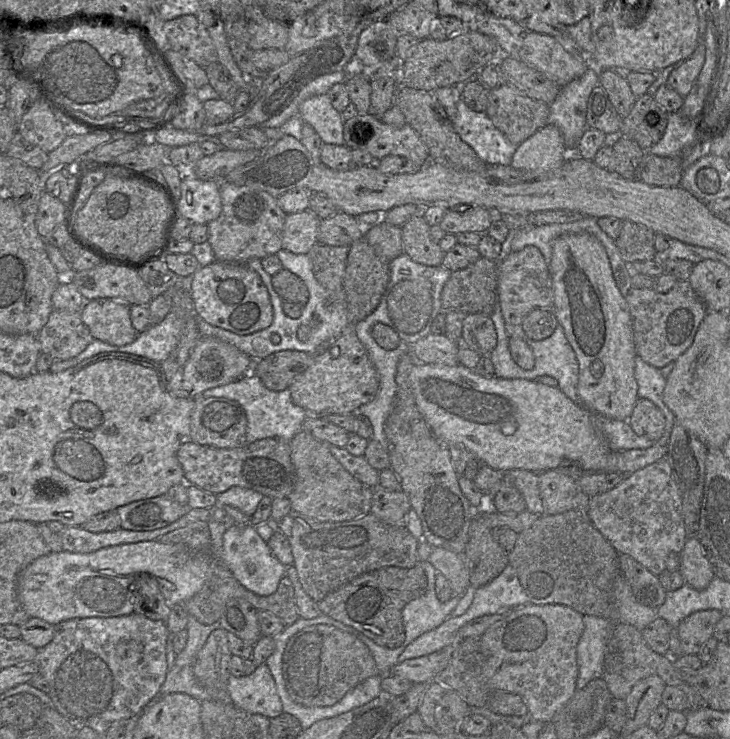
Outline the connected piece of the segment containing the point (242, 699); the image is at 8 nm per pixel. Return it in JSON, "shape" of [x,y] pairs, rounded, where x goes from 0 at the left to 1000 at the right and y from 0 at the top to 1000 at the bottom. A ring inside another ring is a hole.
{"shape":[[[364,897],[333,916],[315,915],[311,935],[318,951],[341,966],[358,966],[368,973],[388,965],[375,917]]]}

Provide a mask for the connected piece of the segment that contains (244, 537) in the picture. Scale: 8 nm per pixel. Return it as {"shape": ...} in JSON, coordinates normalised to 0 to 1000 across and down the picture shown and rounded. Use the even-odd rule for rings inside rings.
{"shape":[[[347,709],[314,710],[305,723],[300,759],[316,773],[330,792],[355,806],[374,804],[385,782],[393,779],[393,767],[374,751],[367,735],[358,728]]]}

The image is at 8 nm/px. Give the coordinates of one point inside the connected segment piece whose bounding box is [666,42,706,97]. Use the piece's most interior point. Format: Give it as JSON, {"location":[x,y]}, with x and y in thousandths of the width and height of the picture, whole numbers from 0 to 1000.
{"location":[934,107]}

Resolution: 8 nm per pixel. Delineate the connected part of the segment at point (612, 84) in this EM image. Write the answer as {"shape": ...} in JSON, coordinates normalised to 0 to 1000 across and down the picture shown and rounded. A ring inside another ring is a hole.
{"shape":[[[821,93],[821,114],[830,122],[848,157],[856,160],[873,134],[856,99],[841,93]]]}

